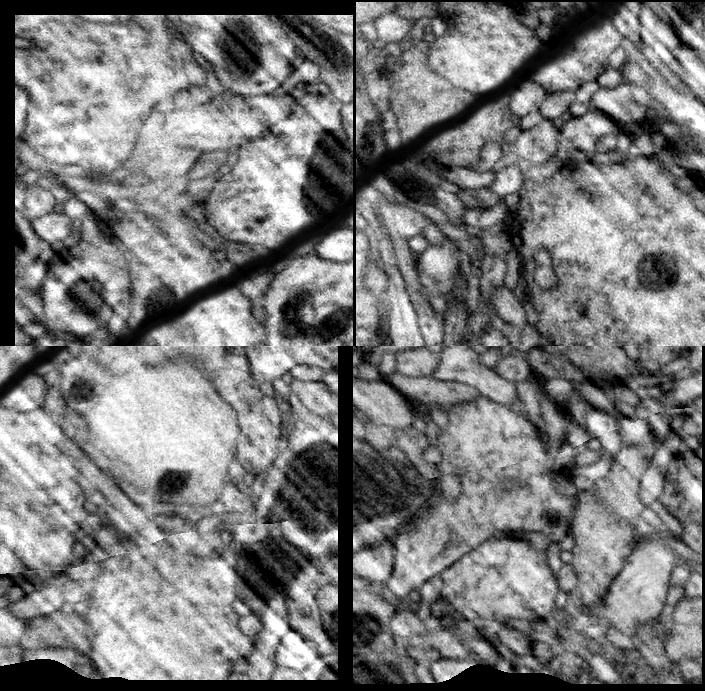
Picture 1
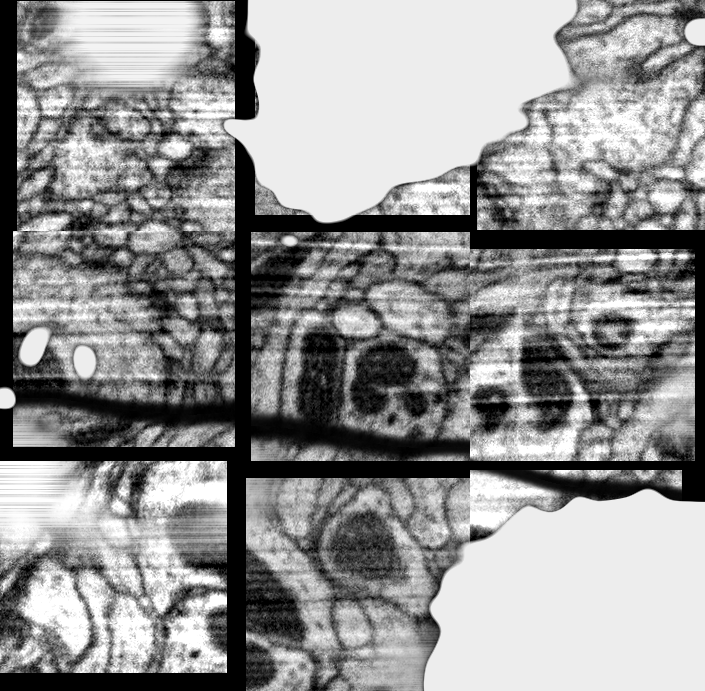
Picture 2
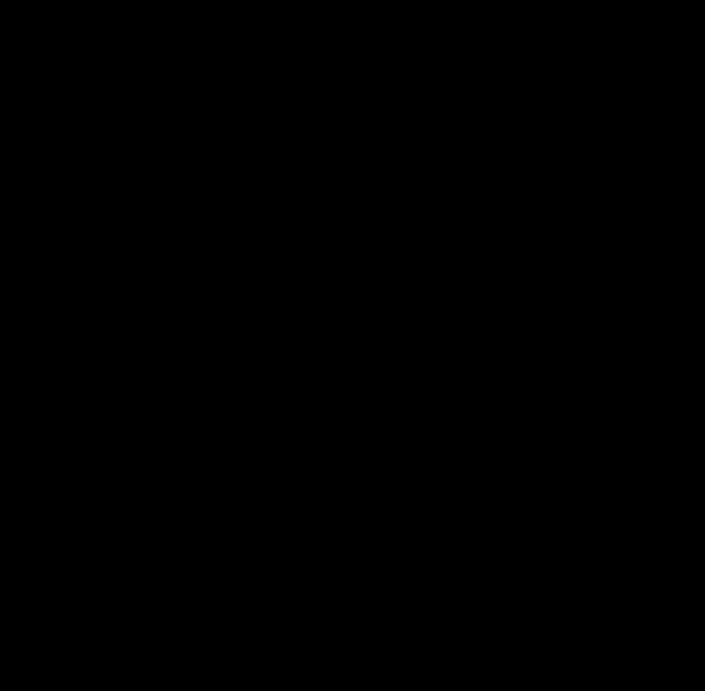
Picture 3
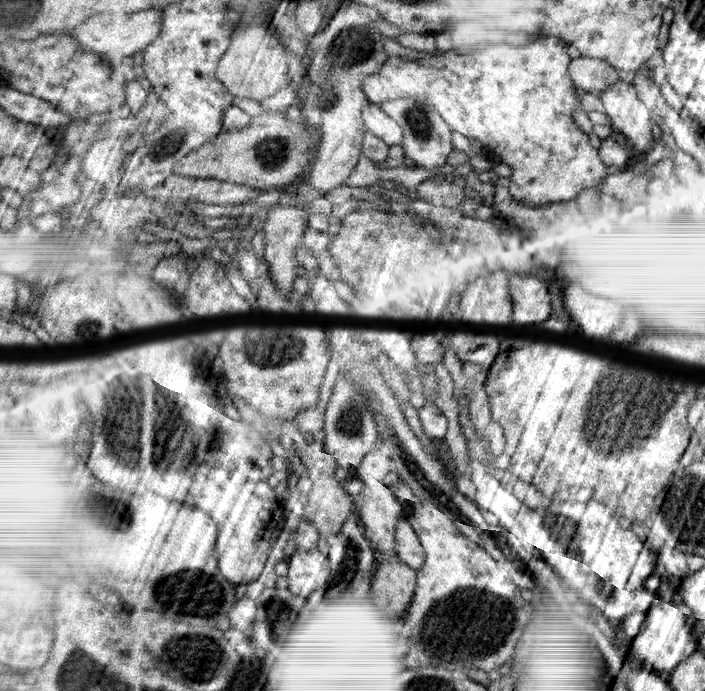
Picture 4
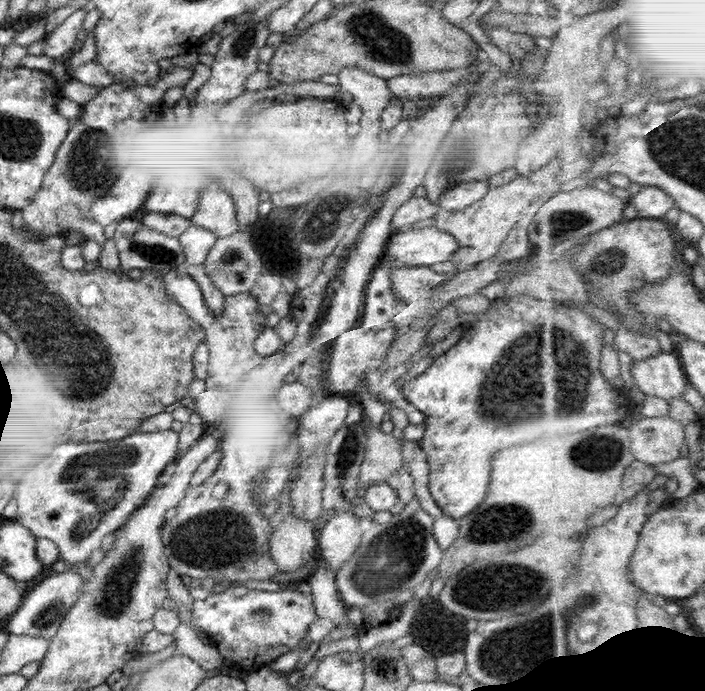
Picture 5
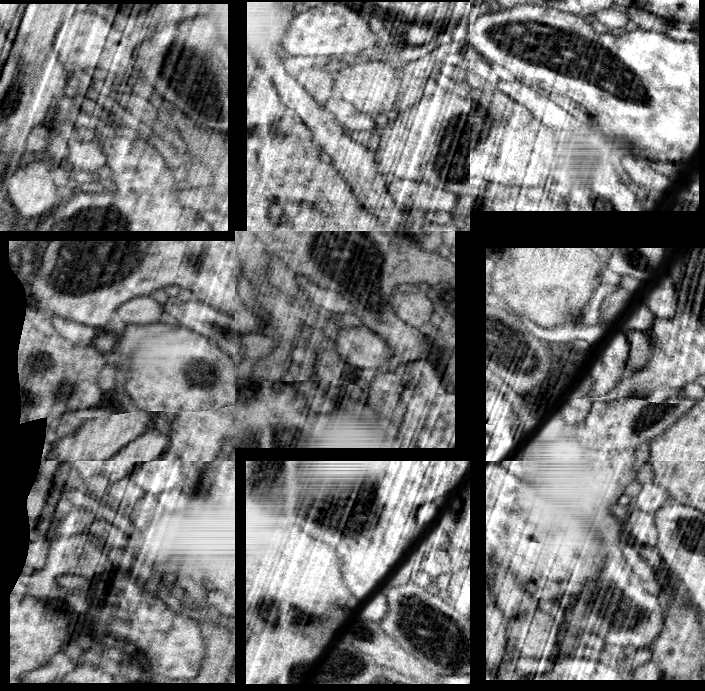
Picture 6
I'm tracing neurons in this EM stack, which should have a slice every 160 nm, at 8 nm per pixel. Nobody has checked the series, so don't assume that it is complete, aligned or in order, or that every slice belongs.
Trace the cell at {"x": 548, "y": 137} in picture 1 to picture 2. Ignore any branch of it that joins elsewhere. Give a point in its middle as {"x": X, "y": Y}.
{"x": 152, "y": 231}

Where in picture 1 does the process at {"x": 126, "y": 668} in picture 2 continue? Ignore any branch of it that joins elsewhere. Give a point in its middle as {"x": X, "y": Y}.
{"x": 603, "y": 542}

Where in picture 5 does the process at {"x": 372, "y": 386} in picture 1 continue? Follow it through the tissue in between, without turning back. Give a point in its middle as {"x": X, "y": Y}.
{"x": 292, "y": 542}

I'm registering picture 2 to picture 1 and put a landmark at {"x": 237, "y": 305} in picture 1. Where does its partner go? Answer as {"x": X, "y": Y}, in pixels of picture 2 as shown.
{"x": 465, "y": 375}

